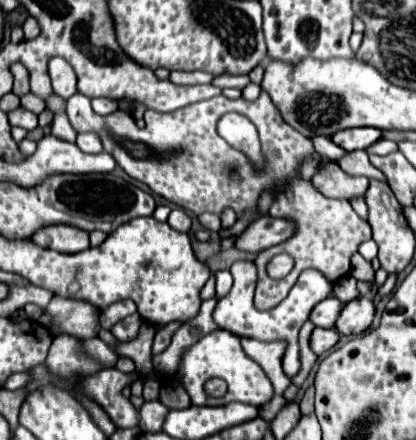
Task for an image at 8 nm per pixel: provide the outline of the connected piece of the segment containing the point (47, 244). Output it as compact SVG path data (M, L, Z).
M42 226L40 230L36 230L32 240L44 248L52 248L66 254L74 254L90 246L88 232L76 230L76 226Z

